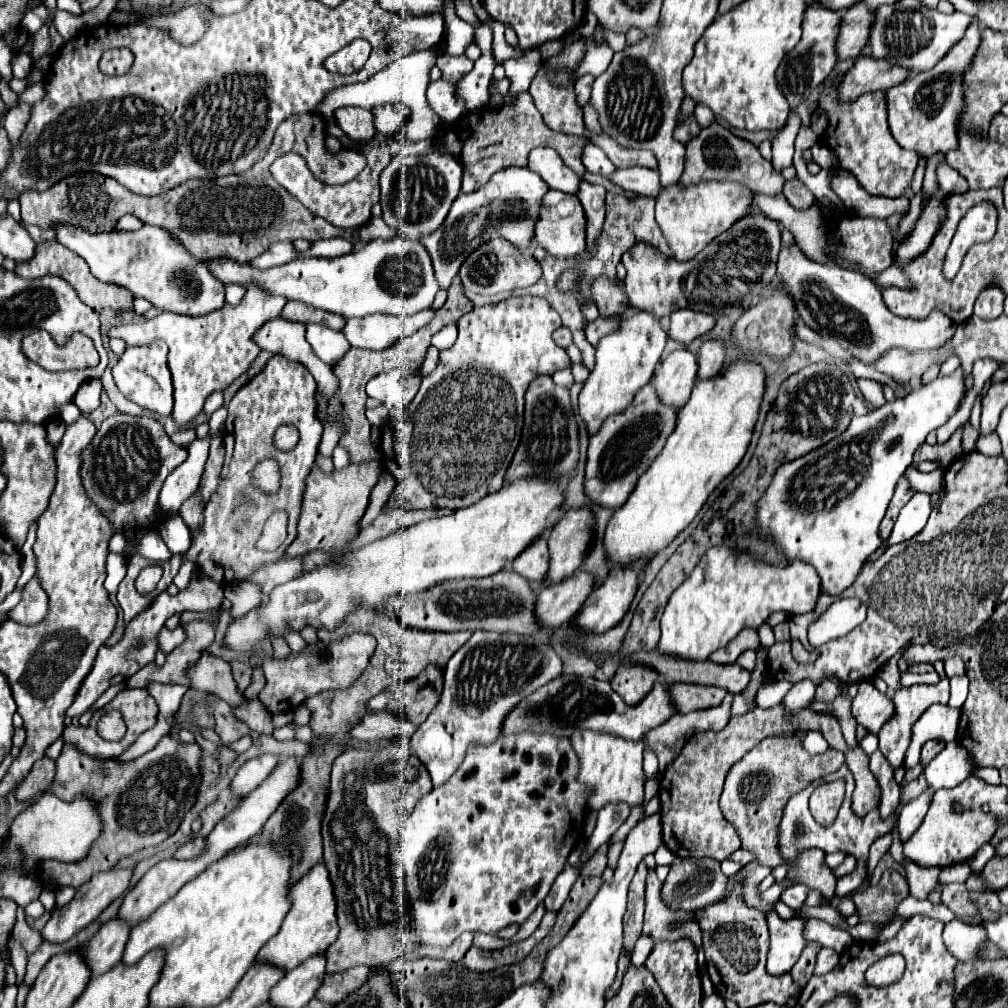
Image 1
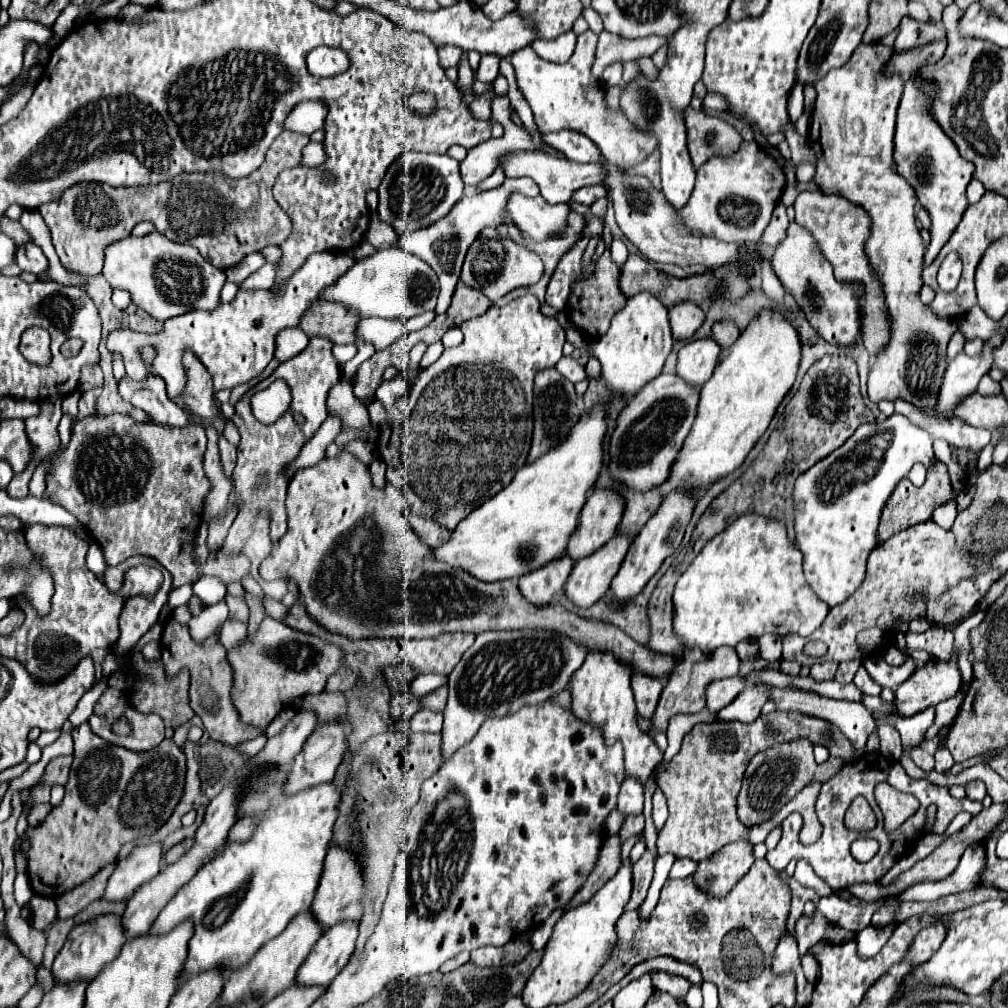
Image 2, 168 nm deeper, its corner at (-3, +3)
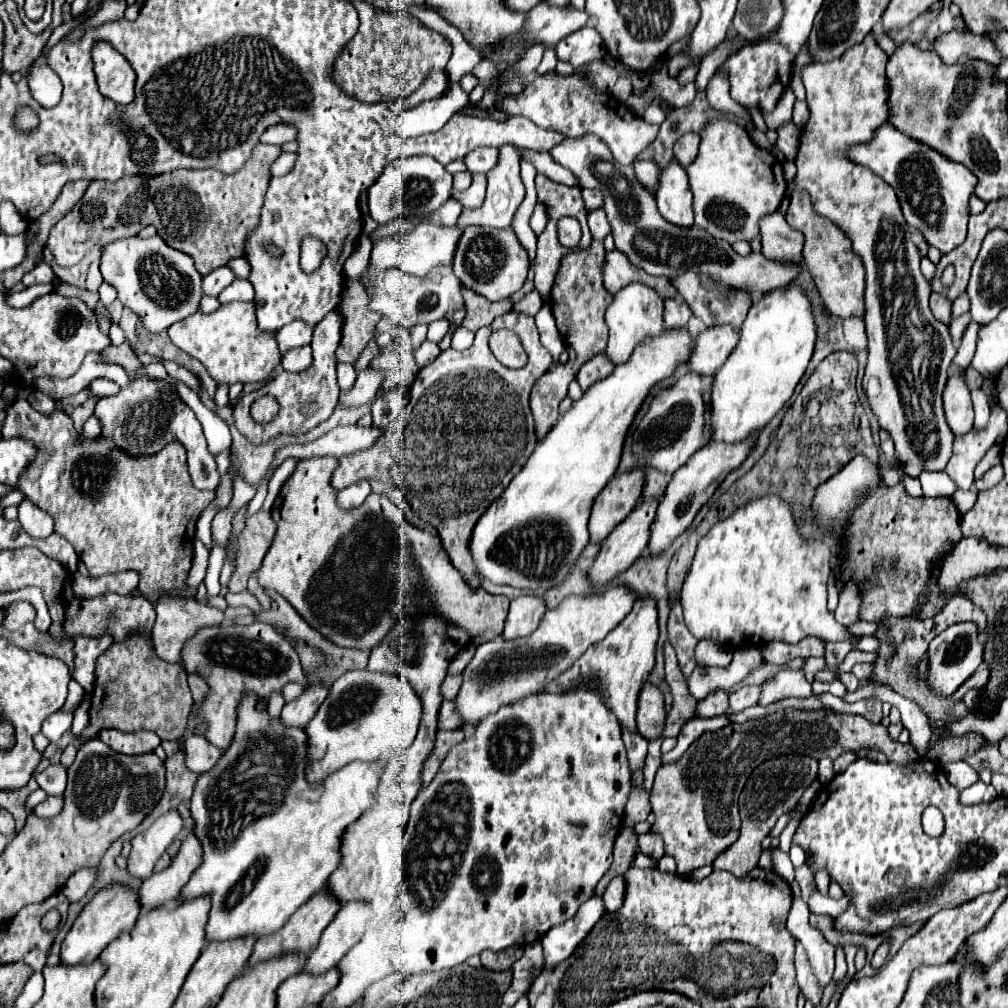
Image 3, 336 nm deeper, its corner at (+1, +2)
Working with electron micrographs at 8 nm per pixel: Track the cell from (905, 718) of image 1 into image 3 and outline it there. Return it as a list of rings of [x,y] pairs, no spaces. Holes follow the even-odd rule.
[[[955,623],[947,627],[943,633],[939,633],[929,649],[927,649],[927,659],[929,659],[929,671],[927,671],[927,685],[931,685],[933,693],[943,693],[951,695],[959,689],[959,685],[975,673],[979,663],[983,661],[983,645],[979,643],[979,631],[977,625],[973,623]]]

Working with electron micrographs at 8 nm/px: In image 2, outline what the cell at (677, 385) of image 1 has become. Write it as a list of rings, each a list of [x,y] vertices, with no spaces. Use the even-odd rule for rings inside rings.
[[[713,338],[693,340],[679,350],[677,374],[691,386],[701,386],[711,378],[721,348]]]

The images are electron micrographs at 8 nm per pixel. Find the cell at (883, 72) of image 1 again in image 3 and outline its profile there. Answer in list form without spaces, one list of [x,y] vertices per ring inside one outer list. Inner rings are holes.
[[[949,31],[931,43],[931,51],[937,51],[937,55],[947,63],[965,63],[967,59],[985,59],[989,63],[999,63],[1001,55],[991,45],[991,41],[985,35],[973,35],[973,33],[961,33],[961,31]]]

